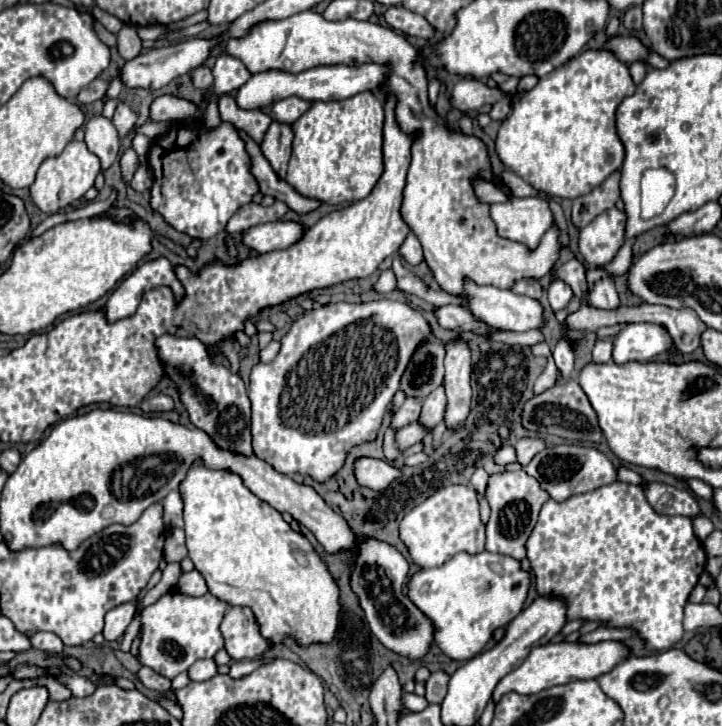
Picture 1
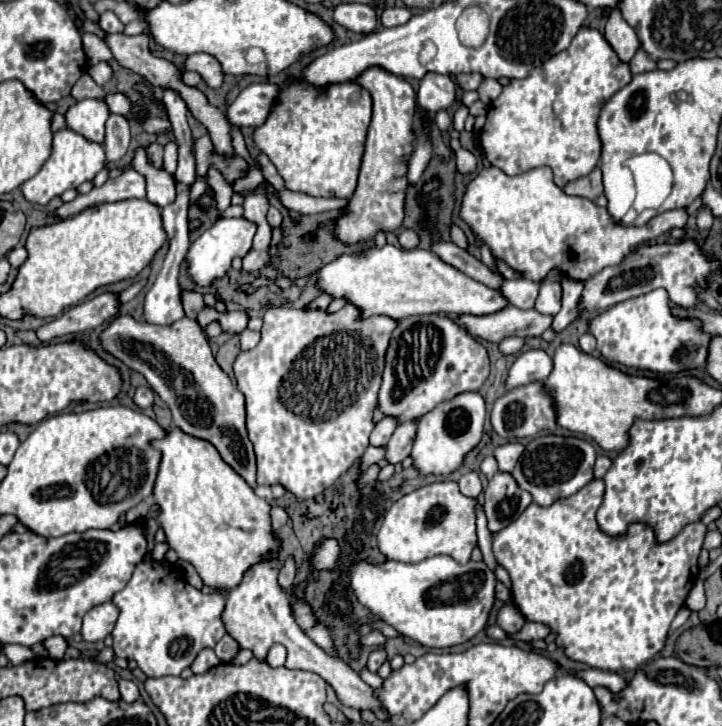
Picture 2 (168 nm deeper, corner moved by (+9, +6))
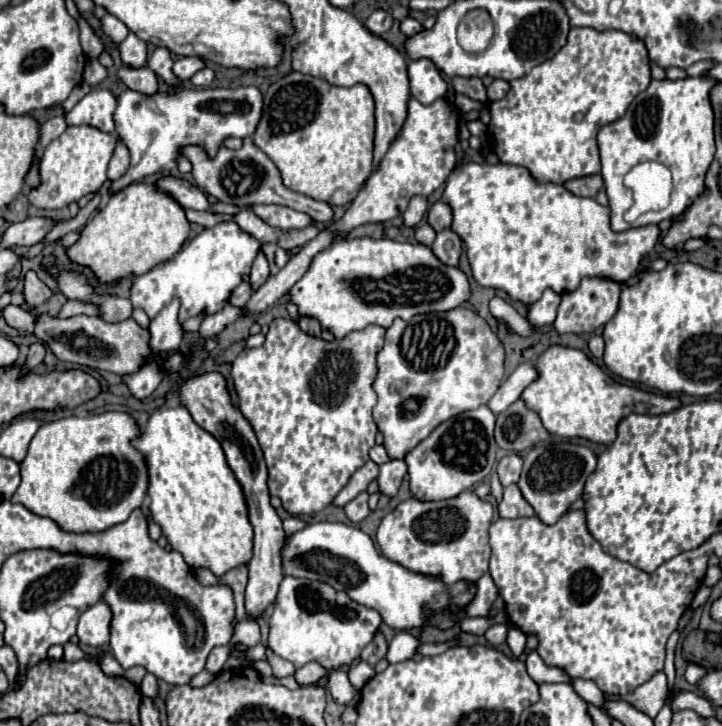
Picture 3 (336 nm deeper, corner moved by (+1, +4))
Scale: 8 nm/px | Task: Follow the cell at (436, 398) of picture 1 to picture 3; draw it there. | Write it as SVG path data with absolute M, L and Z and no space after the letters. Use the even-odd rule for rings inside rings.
M390 459L388 463L380 465L380 475L378 475L380 491L390 497L396 495L406 471L408 471L408 465L404 463L404 459Z

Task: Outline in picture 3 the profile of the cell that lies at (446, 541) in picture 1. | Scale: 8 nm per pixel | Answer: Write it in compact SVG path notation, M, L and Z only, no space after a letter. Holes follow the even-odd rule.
M462 491L442 501L420 501L410 497L382 519L378 527L378 545L384 557L414 573L444 575L446 583L456 583L458 579L478 581L488 571L488 527L492 515L492 505L474 491Z

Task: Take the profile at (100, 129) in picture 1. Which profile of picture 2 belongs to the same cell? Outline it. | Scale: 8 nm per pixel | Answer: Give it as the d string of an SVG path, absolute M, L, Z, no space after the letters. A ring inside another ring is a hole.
M104 97L76 101L74 105L70 105L64 117L66 117L66 125L72 131L96 143L104 141L104 125L106 125L106 119L110 117Z

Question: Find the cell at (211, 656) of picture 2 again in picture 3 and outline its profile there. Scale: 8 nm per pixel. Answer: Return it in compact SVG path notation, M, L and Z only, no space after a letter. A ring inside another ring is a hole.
M224 645L224 647L214 647L214 649L210 651L210 655L208 655L206 669L216 675L218 671L224 669L224 663L228 661L228 655L230 655L230 647L228 647L228 645Z

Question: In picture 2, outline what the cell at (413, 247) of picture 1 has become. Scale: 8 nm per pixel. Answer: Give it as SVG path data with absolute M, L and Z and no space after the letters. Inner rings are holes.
M404 229L398 239L400 239L400 245L402 245L404 249L414 249L414 247L418 247L418 243L420 243L420 237L418 237L418 233L416 233L414 229Z

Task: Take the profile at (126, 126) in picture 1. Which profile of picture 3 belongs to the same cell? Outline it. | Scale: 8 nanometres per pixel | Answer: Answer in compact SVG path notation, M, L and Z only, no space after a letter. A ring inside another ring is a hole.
M118 139L114 155L112 155L110 165L108 165L108 179L114 181L114 179L122 177L128 171L128 163L130 163L130 159L128 159L128 147L124 147L124 143L120 143L120 139Z

